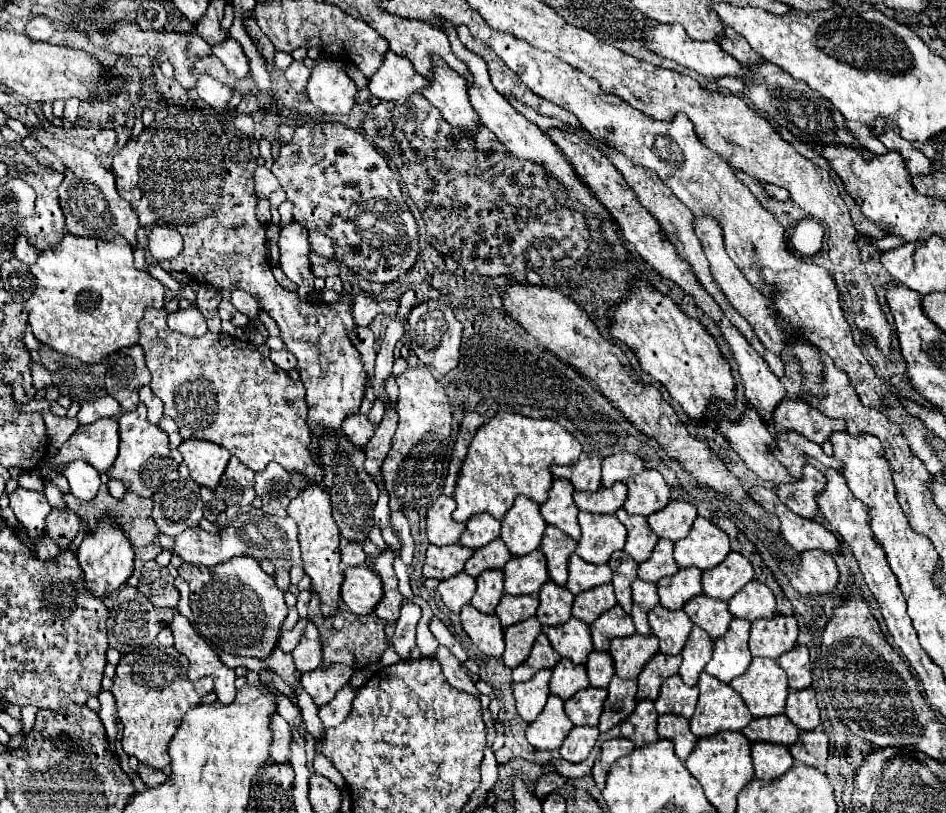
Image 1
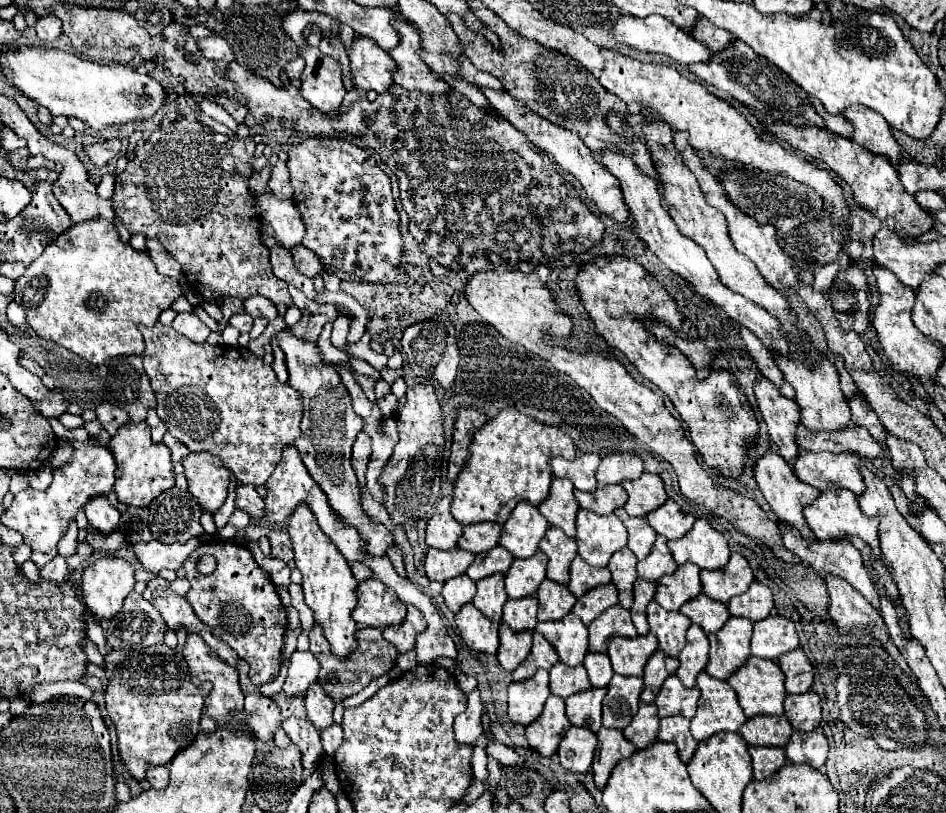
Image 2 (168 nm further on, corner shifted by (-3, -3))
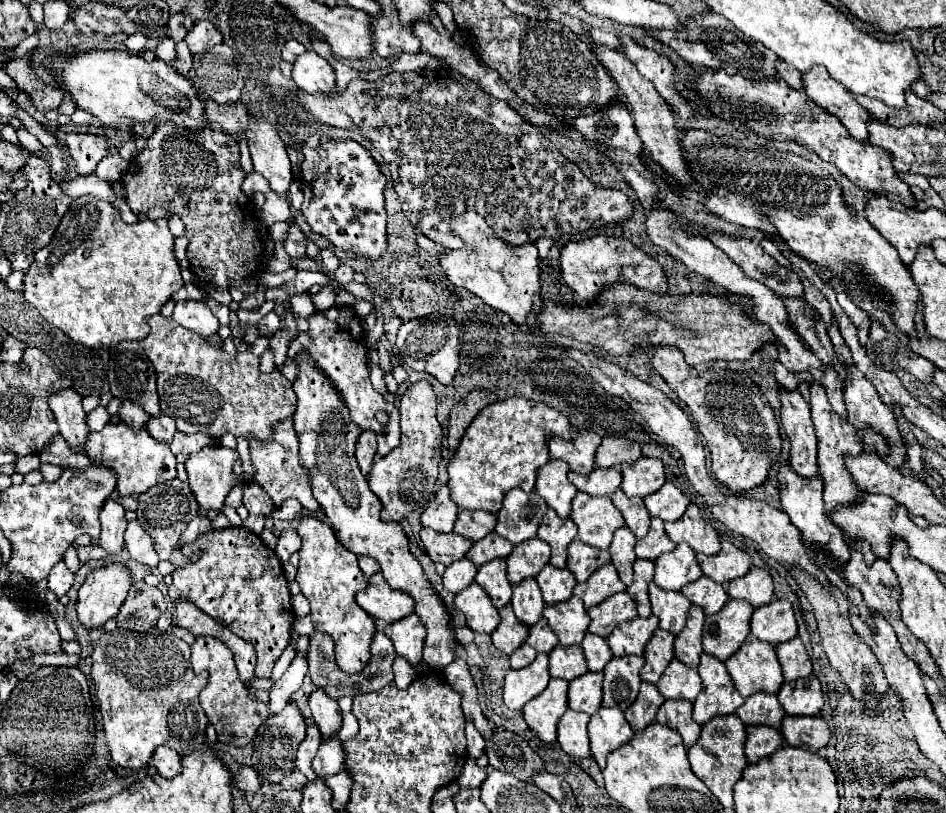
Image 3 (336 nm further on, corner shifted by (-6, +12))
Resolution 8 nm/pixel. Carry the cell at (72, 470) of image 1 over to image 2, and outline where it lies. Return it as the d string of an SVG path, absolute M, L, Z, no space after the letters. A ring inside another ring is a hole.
M99 497L99 499L91 499L91 503L87 503L85 507L85 515L87 521L93 529L97 529L101 535L109 535L117 529L119 523L119 511L115 507L109 505L107 497Z

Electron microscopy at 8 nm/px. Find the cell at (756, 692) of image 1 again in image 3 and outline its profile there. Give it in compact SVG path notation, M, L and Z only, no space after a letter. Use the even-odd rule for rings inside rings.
M748 636L740 650L726 660L726 668L734 680L736 690L748 698L754 692L778 694L782 688L782 666L778 664L778 656L774 648L756 636Z

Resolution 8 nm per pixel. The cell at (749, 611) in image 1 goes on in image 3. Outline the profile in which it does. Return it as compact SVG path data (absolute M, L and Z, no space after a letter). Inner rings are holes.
M750 568L742 578L736 578L728 584L730 598L742 598L754 608L760 608L772 600L772 578L764 568Z

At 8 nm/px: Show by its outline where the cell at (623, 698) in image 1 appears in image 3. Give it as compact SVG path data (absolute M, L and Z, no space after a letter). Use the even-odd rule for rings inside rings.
M620 656L612 658L604 668L604 708L626 710L638 696L640 688L640 668L644 664L642 656Z

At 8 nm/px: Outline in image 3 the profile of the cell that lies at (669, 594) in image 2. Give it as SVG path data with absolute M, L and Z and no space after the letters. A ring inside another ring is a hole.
M678 544L674 552L656 558L654 582L664 590L680 590L684 584L694 582L702 576L696 552L688 544Z

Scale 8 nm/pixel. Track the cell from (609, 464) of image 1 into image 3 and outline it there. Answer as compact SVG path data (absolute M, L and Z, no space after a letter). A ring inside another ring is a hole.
M606 436L606 438L602 438L602 444L596 452L596 466L612 468L612 466L620 466L624 462L634 462L640 456L642 456L642 448L638 442Z

